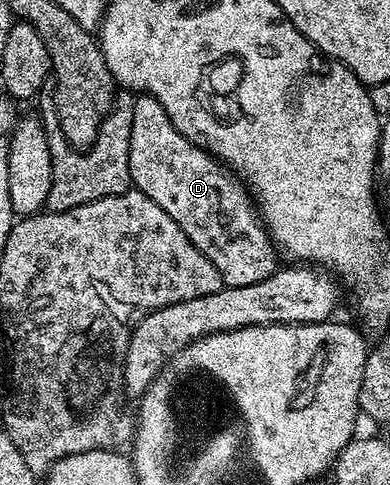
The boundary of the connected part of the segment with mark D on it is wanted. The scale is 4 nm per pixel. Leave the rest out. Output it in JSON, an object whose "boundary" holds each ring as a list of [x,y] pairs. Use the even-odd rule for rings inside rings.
{"boundary":[[[141,94],[134,99],[129,149],[131,150],[132,187],[136,189],[136,191],[147,194],[147,198],[151,198],[151,202],[155,202],[155,206],[163,206],[163,210],[167,210],[167,214],[171,214],[171,218],[175,218],[175,222],[179,222],[183,234],[187,234],[187,238],[191,238],[193,245],[211,261],[215,266],[215,270],[219,270],[221,283],[224,287],[234,288],[235,286],[252,286],[254,282],[263,282],[263,278],[271,278],[271,274],[277,272],[279,267],[277,246],[273,243],[273,237],[269,235],[269,229],[265,227],[244,183],[238,180],[237,177],[217,159],[217,157],[211,155],[210,152],[206,152],[205,149],[200,148],[195,142],[191,142],[187,139],[186,136],[176,128],[167,114],[167,110],[163,108],[161,103],[157,101],[154,96]]]}

